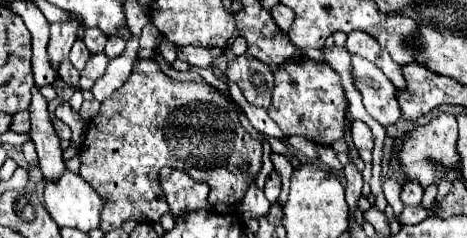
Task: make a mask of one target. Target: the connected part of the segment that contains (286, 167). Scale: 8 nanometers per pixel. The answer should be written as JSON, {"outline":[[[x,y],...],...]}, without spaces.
{"outline":[[[270,154],[270,160],[272,160],[272,166],[274,166],[274,170],[280,174],[280,178],[282,178],[282,192],[280,192],[280,198],[278,198],[278,202],[280,204],[284,204],[286,202],[286,198],[288,198],[288,184],[290,184],[290,176],[292,176],[292,162],[286,158],[286,156],[282,156],[282,154]]]}

